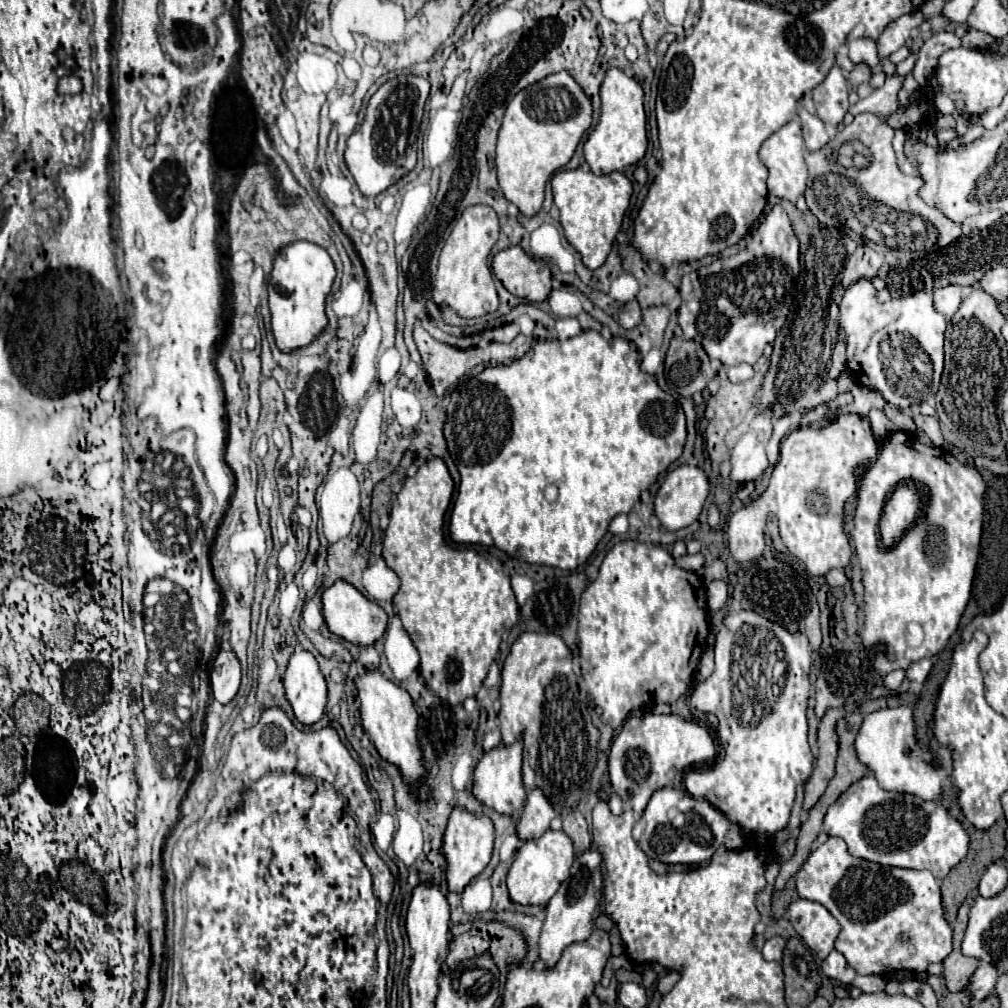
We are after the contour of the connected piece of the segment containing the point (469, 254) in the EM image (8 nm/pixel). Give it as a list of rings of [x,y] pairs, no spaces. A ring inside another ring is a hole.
[[[469,206],[451,230],[441,254],[439,270],[435,276],[435,290],[443,294],[443,302],[453,308],[461,318],[477,318],[495,312],[499,306],[493,274],[487,266],[487,256],[497,242],[499,222],[491,206]]]

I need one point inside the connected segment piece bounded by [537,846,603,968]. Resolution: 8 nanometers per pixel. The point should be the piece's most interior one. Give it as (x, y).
(571, 913)

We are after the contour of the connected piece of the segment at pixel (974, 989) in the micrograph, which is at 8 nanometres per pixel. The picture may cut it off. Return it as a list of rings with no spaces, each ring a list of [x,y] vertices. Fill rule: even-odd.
[[[981,964],[975,974],[971,976],[969,980],[969,992],[971,992],[971,998],[973,1000],[983,1000],[987,998],[993,990],[995,990],[995,984],[997,984],[997,970],[995,966],[989,966],[989,964]]]

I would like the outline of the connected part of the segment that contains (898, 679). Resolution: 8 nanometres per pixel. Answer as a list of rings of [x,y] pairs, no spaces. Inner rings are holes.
[[[893,670],[891,674],[887,674],[887,676],[883,678],[883,686],[885,686],[887,690],[897,690],[899,684],[903,682],[903,678],[905,678],[905,672],[903,672],[903,670]]]

